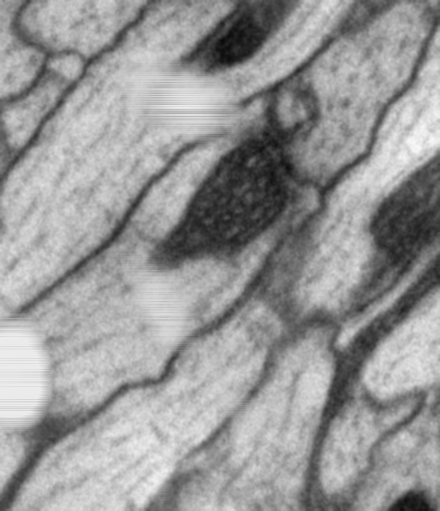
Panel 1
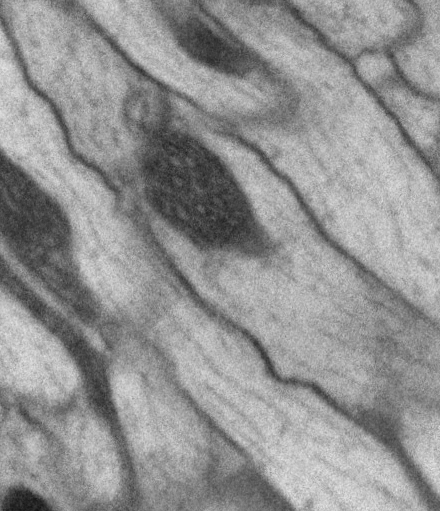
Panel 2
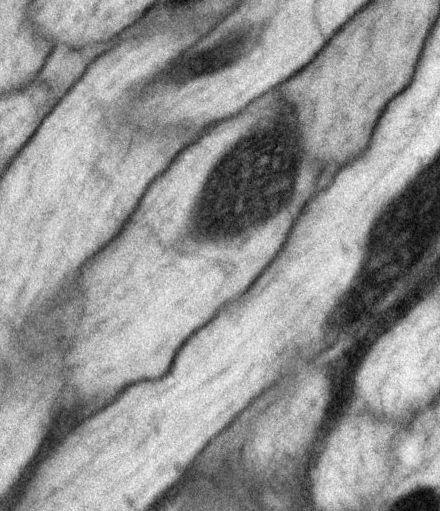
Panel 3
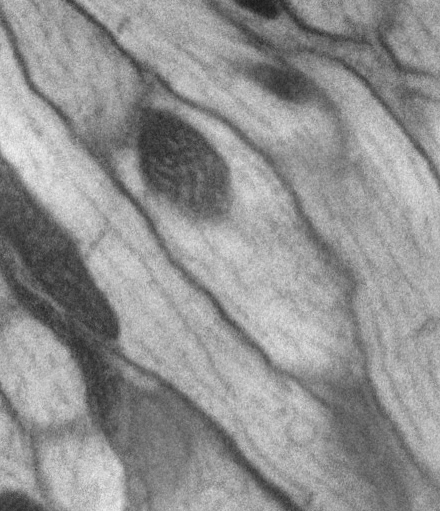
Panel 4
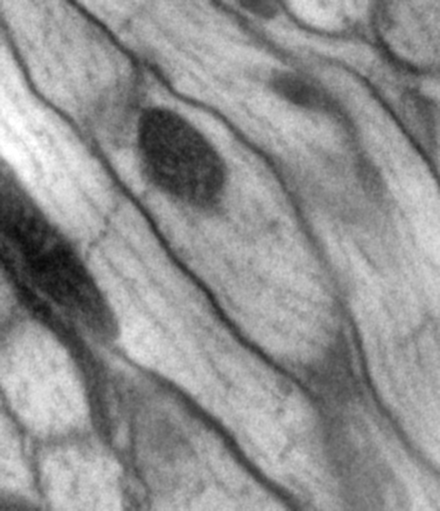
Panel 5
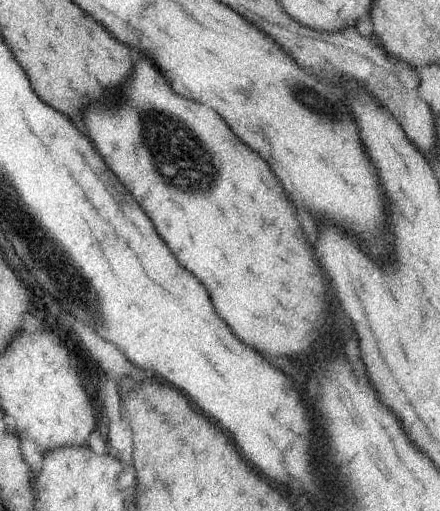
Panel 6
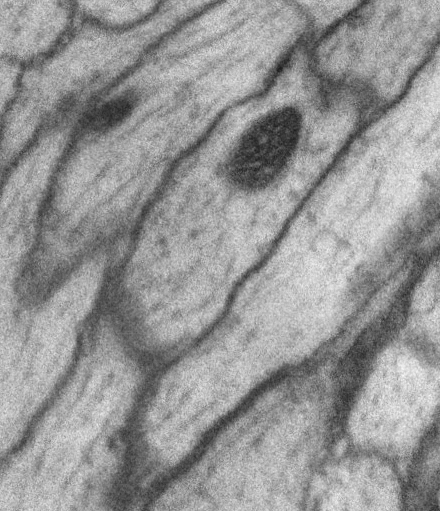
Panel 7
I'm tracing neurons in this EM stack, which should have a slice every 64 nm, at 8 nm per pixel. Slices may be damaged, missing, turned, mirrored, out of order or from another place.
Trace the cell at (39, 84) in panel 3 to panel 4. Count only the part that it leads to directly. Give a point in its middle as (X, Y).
(437, 127)

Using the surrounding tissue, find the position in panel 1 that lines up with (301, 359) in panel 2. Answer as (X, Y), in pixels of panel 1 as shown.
(138, 359)

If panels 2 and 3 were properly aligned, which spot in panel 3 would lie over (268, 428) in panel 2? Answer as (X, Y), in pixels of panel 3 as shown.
(171, 428)

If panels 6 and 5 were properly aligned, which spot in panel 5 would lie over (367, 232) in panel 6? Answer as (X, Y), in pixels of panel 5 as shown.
(367, 232)

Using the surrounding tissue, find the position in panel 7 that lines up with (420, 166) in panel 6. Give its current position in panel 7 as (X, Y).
(19, 166)

